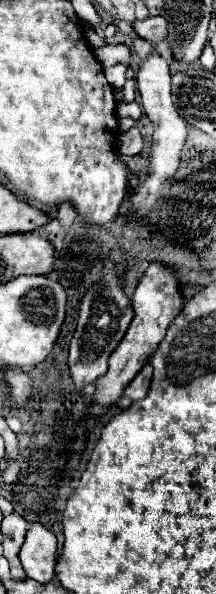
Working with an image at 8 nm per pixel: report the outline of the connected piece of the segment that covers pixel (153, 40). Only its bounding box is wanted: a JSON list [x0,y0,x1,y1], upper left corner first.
[132,16,168,44]

